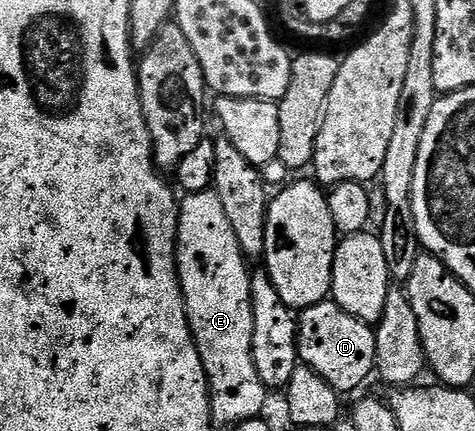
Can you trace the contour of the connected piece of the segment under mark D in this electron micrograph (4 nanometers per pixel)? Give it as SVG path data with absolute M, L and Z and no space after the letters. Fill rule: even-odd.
M331 299L303 309L298 316L298 356L334 391L347 394L360 388L376 367L376 334L373 325L346 314Z

